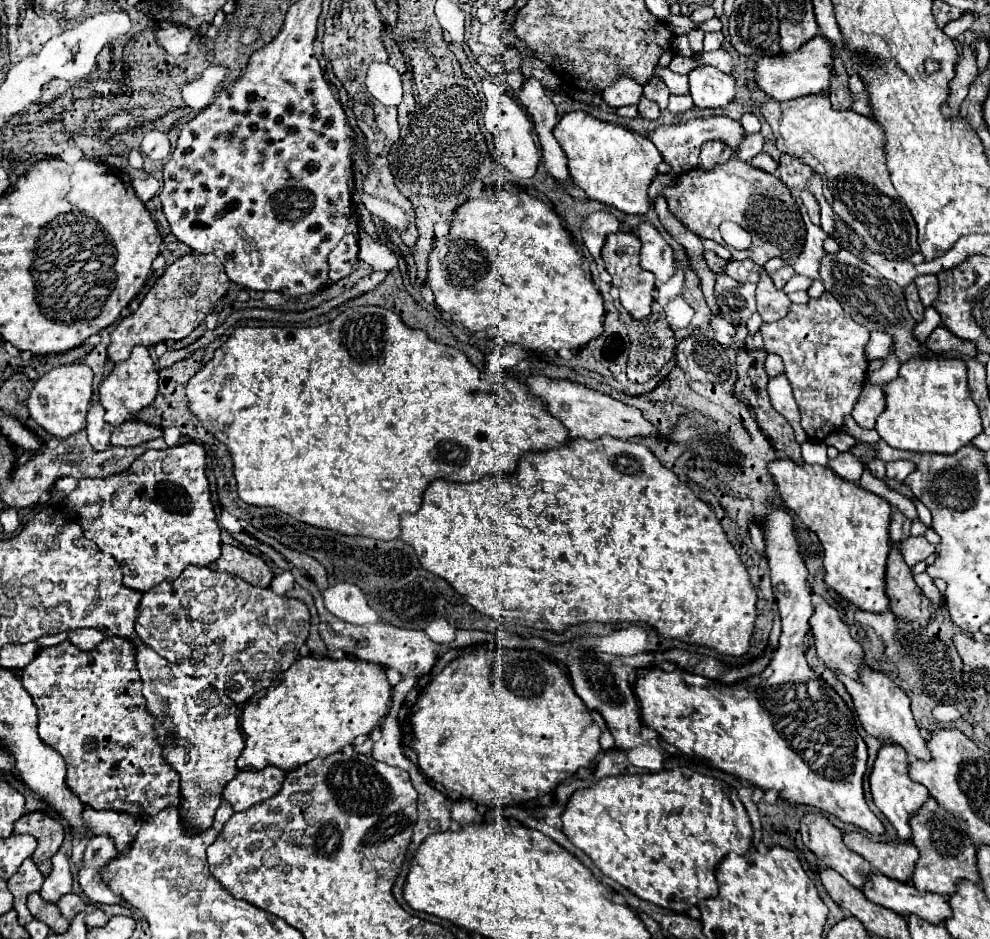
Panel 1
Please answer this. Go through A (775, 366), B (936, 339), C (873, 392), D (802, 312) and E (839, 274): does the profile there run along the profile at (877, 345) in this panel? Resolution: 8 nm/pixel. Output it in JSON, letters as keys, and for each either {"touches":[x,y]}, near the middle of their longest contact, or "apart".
{"A":"apart","B":"apart","C":"apart","D":{"touches":[865,346]},"E":{"touches":[886,332]}}

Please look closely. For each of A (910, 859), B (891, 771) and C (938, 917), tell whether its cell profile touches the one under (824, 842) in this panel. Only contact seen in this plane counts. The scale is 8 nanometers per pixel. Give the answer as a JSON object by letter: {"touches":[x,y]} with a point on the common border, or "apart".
{"A":{"touches":[857,853]},"B":"apart","C":{"touches":[867,880]}}

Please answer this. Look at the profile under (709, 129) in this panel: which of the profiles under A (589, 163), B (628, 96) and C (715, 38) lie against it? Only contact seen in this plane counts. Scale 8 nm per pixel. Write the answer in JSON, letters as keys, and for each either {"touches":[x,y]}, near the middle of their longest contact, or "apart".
{"A":{"touches":[655,147]},"B":"apart","C":"apart"}

